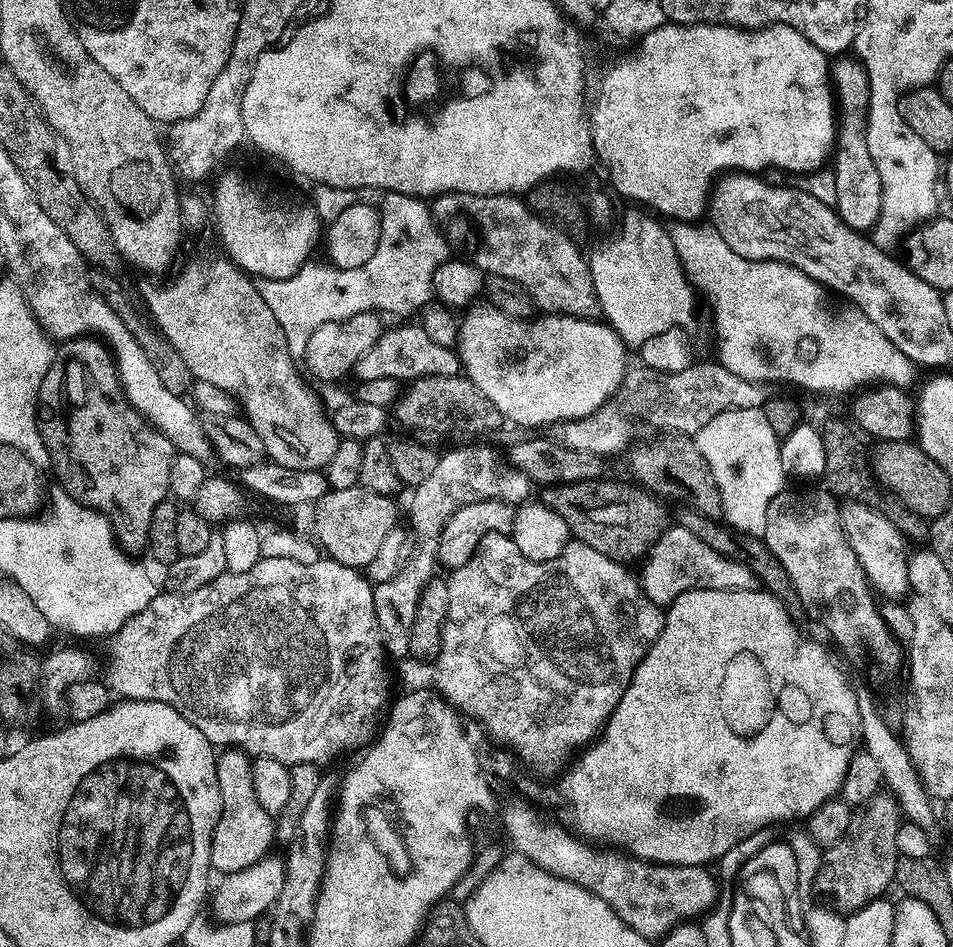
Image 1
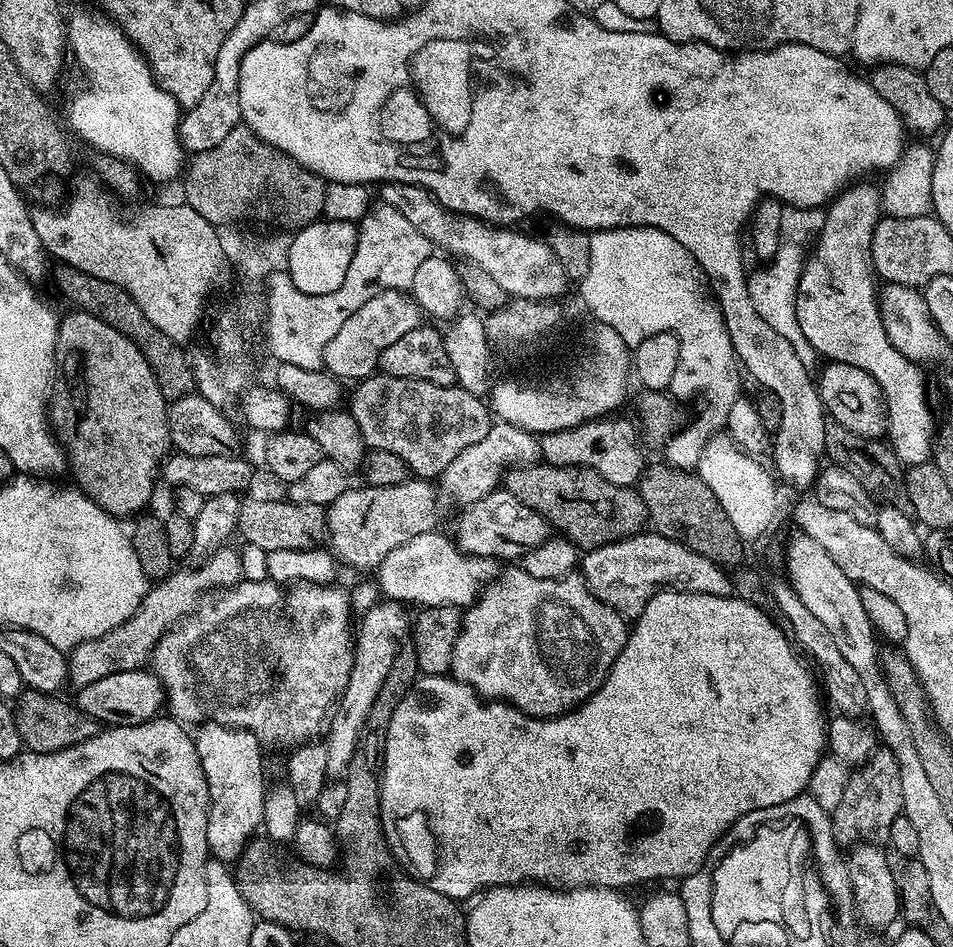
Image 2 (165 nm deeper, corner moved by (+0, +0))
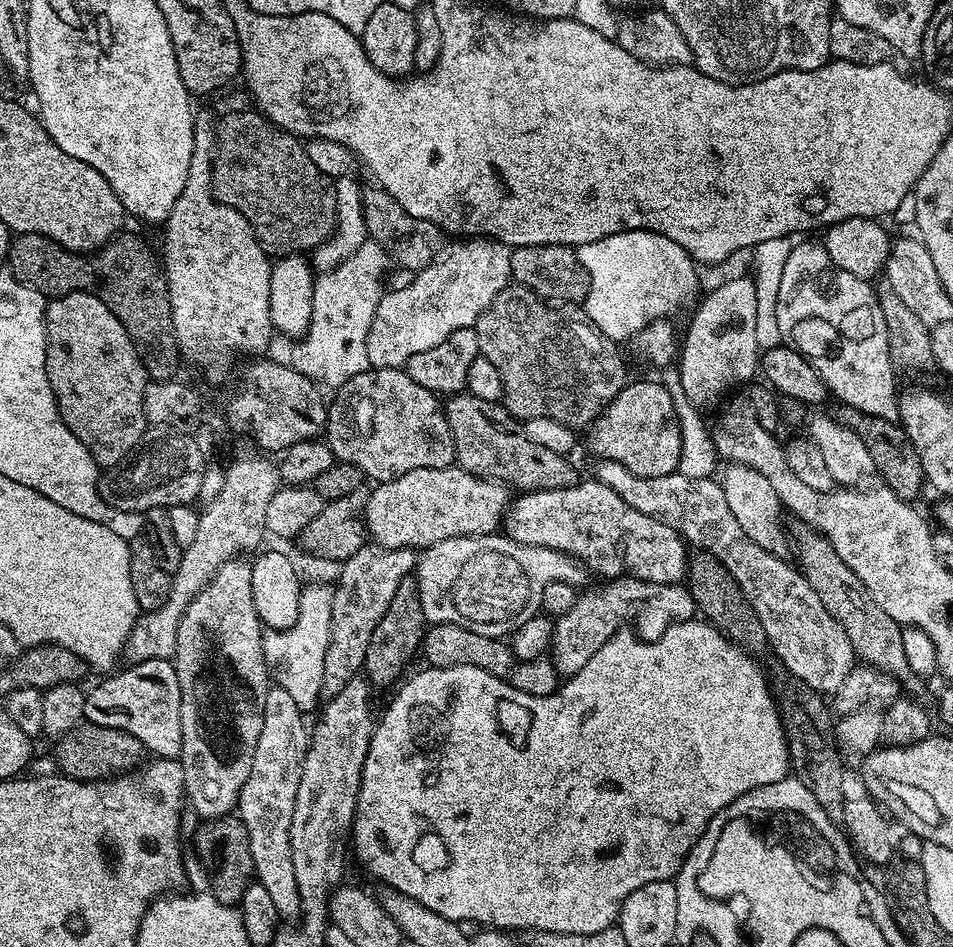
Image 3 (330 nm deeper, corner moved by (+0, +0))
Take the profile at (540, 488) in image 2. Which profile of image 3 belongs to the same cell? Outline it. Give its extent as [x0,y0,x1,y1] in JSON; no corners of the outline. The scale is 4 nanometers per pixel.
[444,394,578,493]

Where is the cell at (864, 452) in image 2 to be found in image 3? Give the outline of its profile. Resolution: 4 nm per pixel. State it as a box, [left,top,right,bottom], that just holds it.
[830,402,926,502]

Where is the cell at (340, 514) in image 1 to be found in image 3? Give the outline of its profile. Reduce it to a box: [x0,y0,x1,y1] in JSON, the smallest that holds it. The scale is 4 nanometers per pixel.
[363,466,510,550]

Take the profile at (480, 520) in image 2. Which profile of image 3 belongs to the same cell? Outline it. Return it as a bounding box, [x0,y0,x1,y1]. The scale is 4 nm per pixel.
[503,478,690,584]

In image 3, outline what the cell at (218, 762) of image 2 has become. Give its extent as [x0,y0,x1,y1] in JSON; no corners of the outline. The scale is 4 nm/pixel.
[174,558,270,820]

